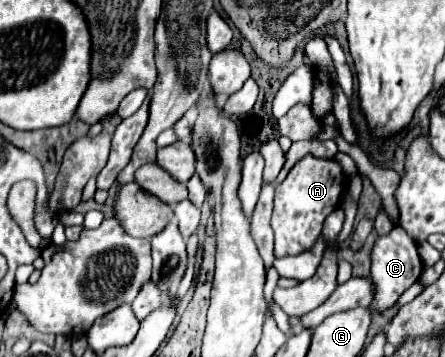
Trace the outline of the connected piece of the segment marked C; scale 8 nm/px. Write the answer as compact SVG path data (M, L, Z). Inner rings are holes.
M394 226L390 234L380 236L372 250L370 282L374 286L374 300L368 306L368 310L372 314L376 314L376 312L384 312L384 310L392 308L396 304L396 300L400 298L400 294L418 280L422 268L424 266L416 252L416 242L412 242L412 238L408 238L408 234L404 234L404 230L400 226Z

